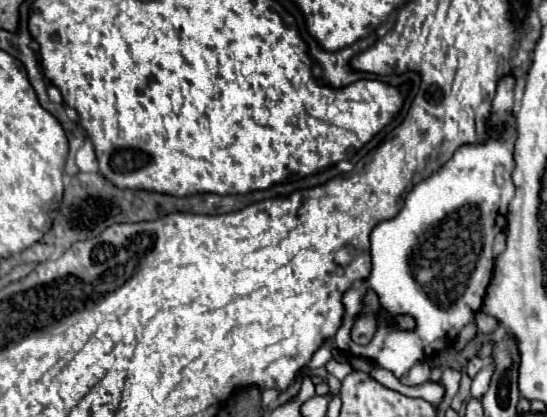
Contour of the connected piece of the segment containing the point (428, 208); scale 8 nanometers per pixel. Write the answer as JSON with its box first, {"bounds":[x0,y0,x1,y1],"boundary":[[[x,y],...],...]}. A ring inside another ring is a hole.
{"bounds":[334,76,514,378],"boundary":[[[508,76],[500,82],[492,102],[490,138],[484,144],[458,148],[452,160],[436,174],[414,186],[396,218],[384,220],[372,230],[370,278],[352,286],[342,298],[346,314],[334,336],[340,351],[366,356],[400,378],[434,350],[452,346],[458,332],[476,316],[494,268],[494,220],[500,208],[514,198],[514,184],[510,178],[514,168],[512,104],[514,78]],[[368,288],[376,292],[382,308],[378,312],[378,327],[366,346],[354,346],[350,332],[362,312]],[[398,314],[410,314],[416,320],[414,330],[394,326]]]}

